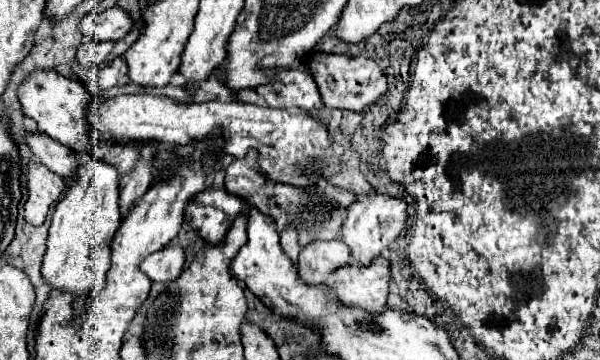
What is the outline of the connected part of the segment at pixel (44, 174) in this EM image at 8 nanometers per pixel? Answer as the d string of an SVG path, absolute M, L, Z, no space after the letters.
M31 163L27 169L29 199L25 203L25 219L33 225L43 225L51 207L63 197L65 181L45 165Z

